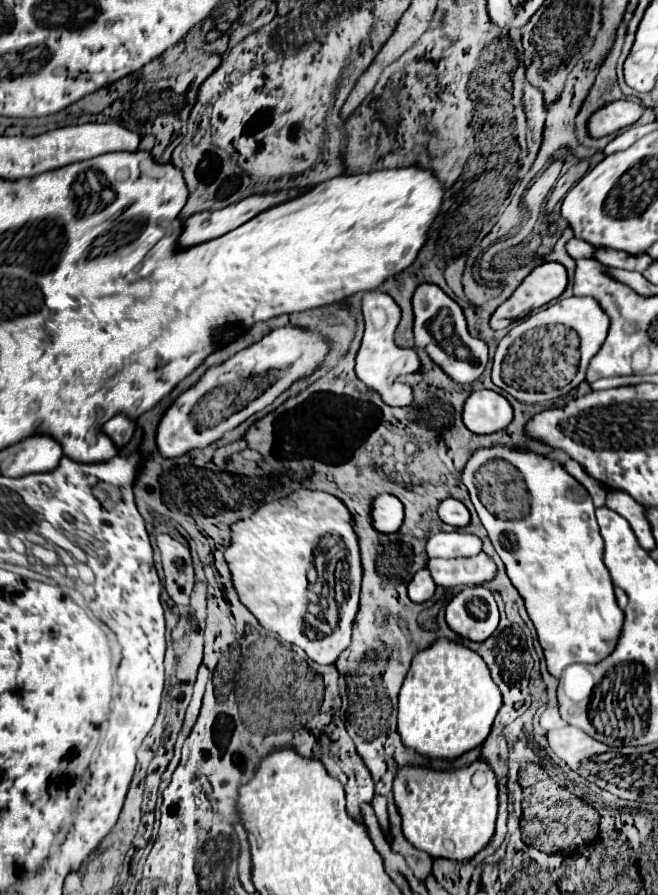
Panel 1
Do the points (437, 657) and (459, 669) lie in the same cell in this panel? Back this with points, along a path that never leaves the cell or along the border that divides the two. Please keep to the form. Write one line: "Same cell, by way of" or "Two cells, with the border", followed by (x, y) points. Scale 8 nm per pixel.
Same cell, by way of (446, 681)

